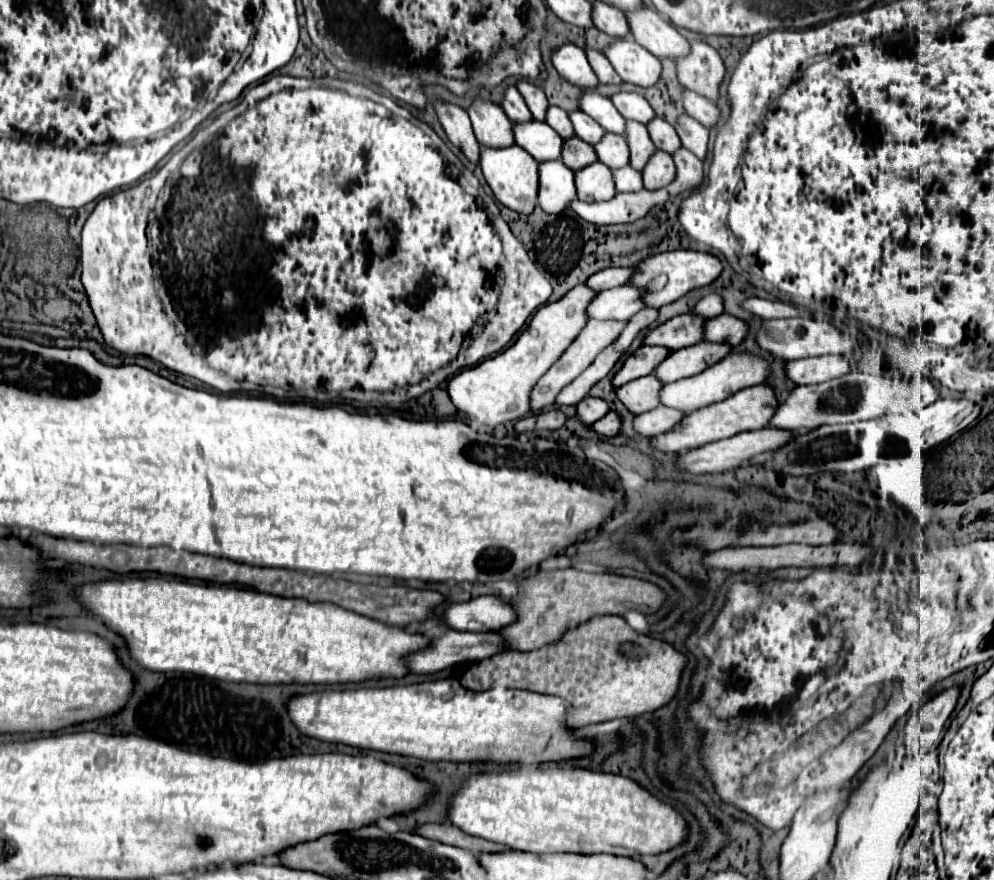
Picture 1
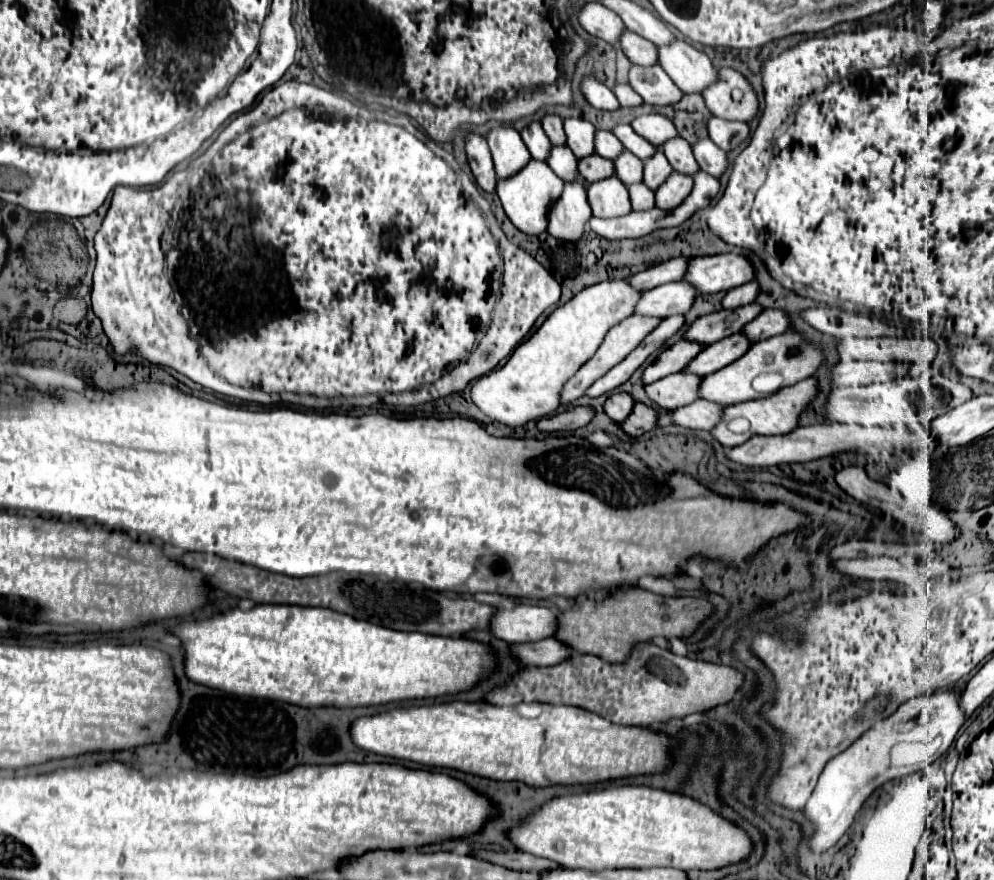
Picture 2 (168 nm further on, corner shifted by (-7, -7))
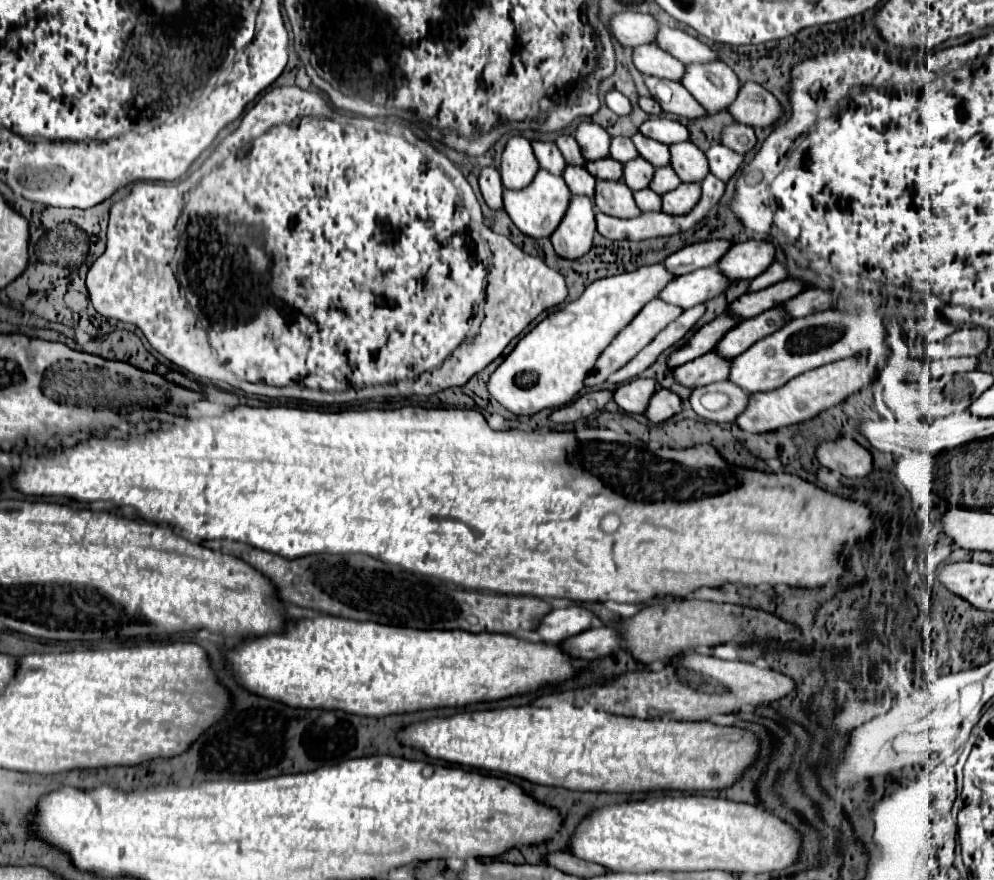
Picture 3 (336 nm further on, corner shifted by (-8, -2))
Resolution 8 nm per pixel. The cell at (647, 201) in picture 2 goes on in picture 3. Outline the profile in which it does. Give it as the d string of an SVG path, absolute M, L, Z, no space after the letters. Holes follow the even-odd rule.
M650 188L634 192L634 200L636 200L636 204L638 204L638 208L642 212L650 212L650 210L660 210L662 208L660 196L654 190L650 190Z

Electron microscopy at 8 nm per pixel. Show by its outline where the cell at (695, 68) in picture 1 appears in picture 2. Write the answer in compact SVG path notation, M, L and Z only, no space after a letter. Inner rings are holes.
M719 69L719 79L703 91L709 111L727 121L749 123L759 111L753 85L733 69Z

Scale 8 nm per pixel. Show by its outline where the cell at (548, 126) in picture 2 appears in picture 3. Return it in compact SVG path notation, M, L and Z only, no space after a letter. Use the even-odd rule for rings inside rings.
M558 134L556 146L560 148L560 152L564 154L564 158L566 158L568 164L580 164L580 166L584 164L584 158L582 158L582 154L580 154L580 146L578 146L578 142L574 140L574 136Z

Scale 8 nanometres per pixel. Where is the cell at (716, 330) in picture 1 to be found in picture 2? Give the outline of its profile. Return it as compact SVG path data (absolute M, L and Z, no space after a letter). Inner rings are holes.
M765 309L759 317L743 327L743 333L751 339L751 343L769 339L777 333L785 333L791 327L791 317L783 309Z

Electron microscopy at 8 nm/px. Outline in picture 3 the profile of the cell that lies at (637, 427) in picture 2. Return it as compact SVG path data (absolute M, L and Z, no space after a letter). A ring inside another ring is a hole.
M658 388L652 398L650 398L650 404L644 412L644 416L652 422L652 424L660 424L664 420L668 420L670 416L674 416L676 412L682 410L682 400L672 394L670 390L662 390Z

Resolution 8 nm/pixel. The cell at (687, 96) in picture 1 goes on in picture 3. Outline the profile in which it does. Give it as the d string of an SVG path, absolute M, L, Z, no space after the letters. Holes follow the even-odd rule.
M740 122L728 124L728 126L724 126L724 130L722 130L720 142L722 142L724 146L728 146L730 150L738 152L738 154L746 154L746 152L752 150L754 144L756 144L754 128L748 126L748 124L740 124Z

